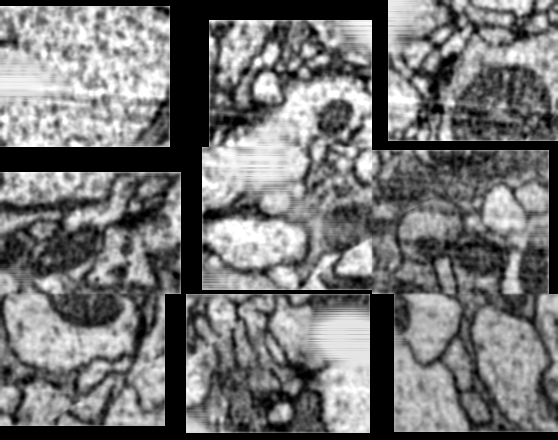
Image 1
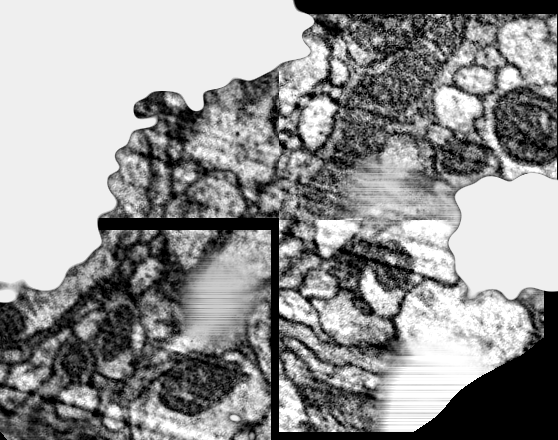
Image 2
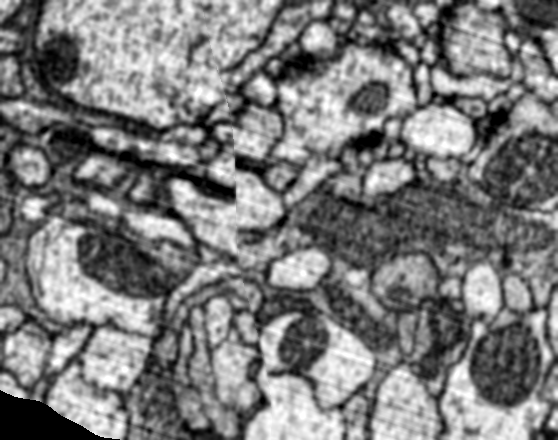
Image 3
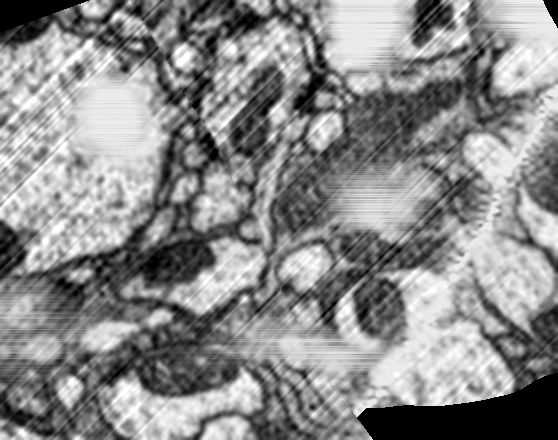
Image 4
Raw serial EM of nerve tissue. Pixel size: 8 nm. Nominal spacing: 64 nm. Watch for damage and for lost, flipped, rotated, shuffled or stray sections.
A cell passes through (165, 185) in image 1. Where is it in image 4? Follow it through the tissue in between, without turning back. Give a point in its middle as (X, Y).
(188, 185)

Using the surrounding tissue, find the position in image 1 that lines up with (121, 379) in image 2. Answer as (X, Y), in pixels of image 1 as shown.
(46, 290)

